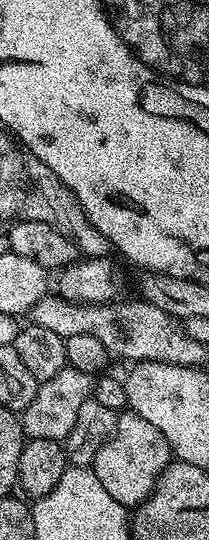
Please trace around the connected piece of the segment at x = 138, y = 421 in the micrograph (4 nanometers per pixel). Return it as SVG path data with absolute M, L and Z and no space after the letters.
M124 411L117 416L114 435L105 443L102 451L98 451L90 468L104 482L106 491L110 491L113 499L126 507L135 507L156 488L156 478L162 476L169 463L170 450L162 431L158 431L154 423L146 423L142 415Z

